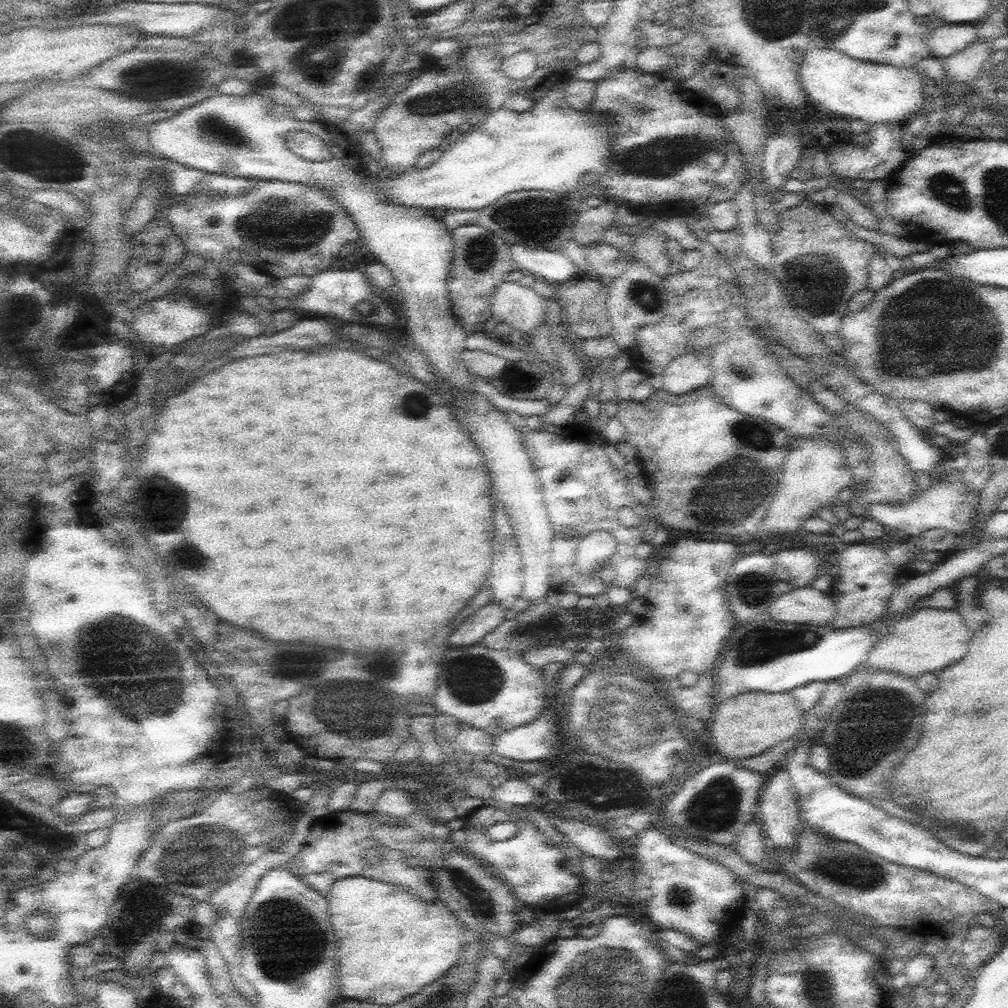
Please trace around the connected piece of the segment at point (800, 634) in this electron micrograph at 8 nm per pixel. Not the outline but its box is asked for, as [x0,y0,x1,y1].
[716,617,879,705]

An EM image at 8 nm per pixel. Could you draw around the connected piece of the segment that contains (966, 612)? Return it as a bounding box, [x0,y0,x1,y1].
[957,575,987,633]

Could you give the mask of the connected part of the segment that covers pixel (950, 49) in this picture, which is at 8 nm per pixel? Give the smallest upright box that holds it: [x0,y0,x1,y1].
[930,24,980,58]

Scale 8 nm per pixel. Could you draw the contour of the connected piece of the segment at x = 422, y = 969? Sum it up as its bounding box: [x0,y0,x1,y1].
[325,876,468,1006]

